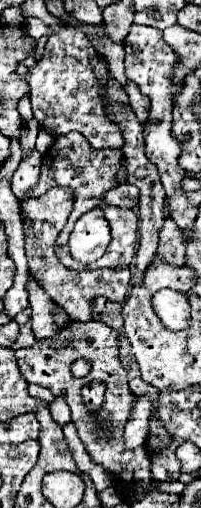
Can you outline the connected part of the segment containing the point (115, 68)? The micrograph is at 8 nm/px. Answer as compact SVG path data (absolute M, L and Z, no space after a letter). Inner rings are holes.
M93 37L91 43L93 43L93 47L107 59L111 75L121 83L121 87L125 87L128 78L125 75L125 65L123 65L123 61L125 61L125 51L123 51L123 47L111 43L109 37L105 37L105 39Z

